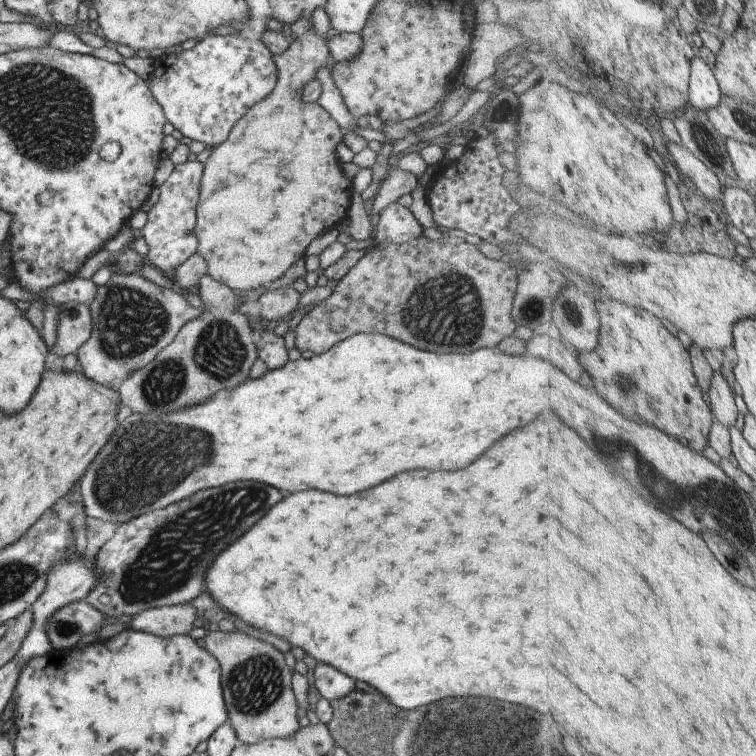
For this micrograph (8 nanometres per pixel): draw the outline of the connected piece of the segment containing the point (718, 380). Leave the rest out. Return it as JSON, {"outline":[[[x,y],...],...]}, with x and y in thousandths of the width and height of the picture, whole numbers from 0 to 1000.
{"outline":[[[947,492],[938,516],[939,538],[946,553],[959,563],[972,563],[978,553],[978,542],[972,534],[972,519],[962,508],[954,493]]]}

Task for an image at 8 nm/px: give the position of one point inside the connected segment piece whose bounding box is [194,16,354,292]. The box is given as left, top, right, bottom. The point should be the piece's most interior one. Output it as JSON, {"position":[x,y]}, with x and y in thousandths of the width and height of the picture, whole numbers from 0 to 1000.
{"position":[360,245]}

